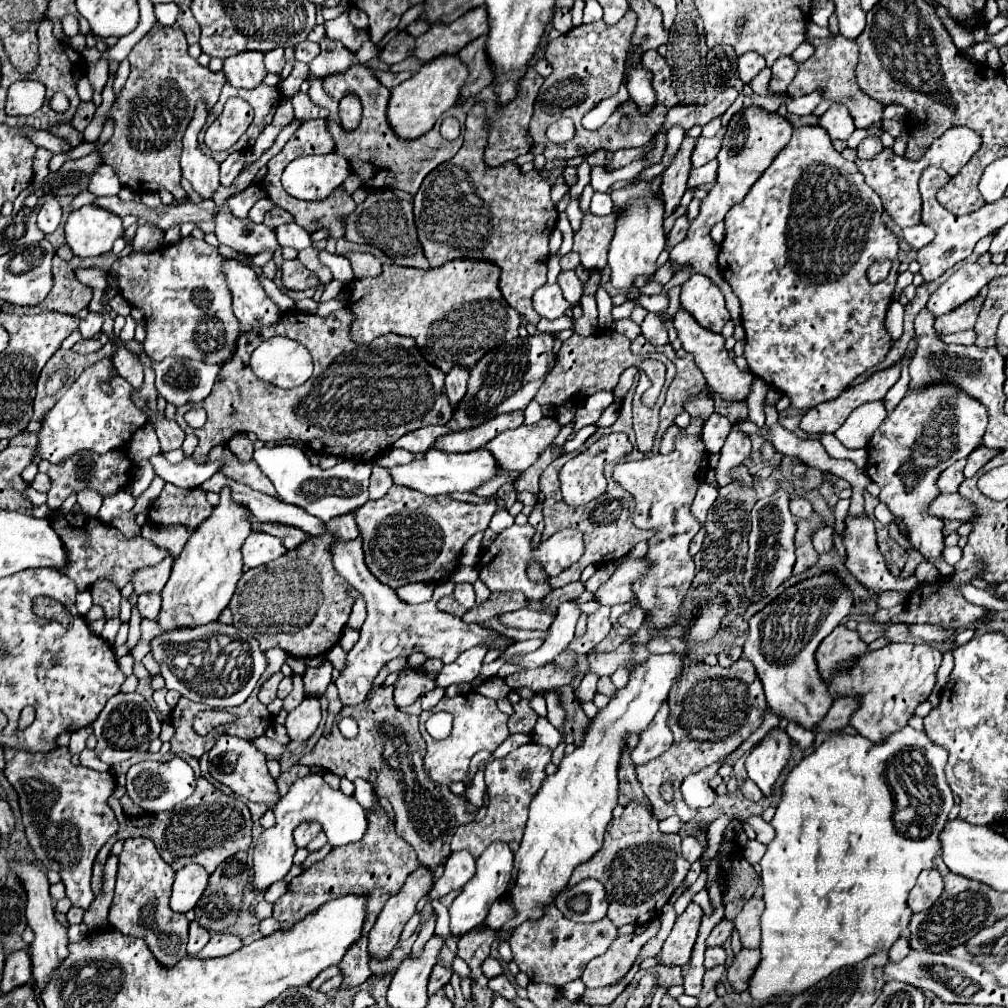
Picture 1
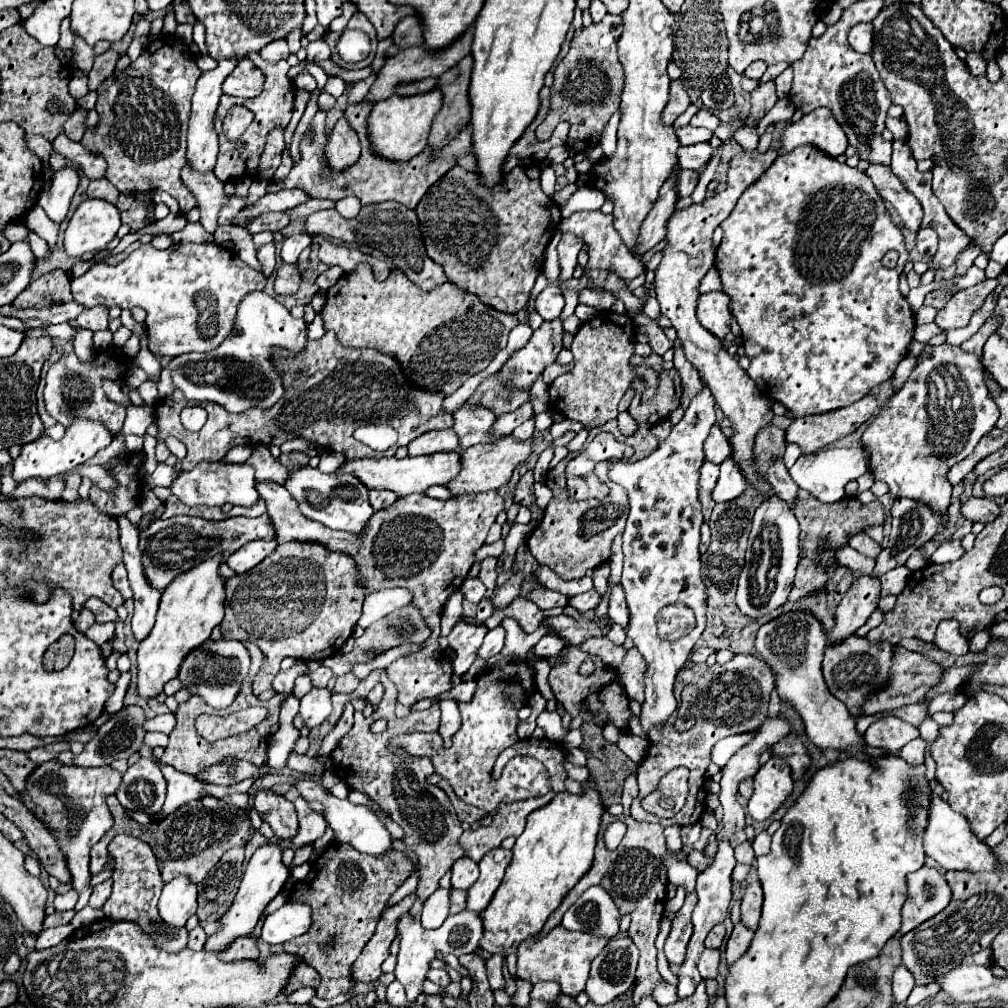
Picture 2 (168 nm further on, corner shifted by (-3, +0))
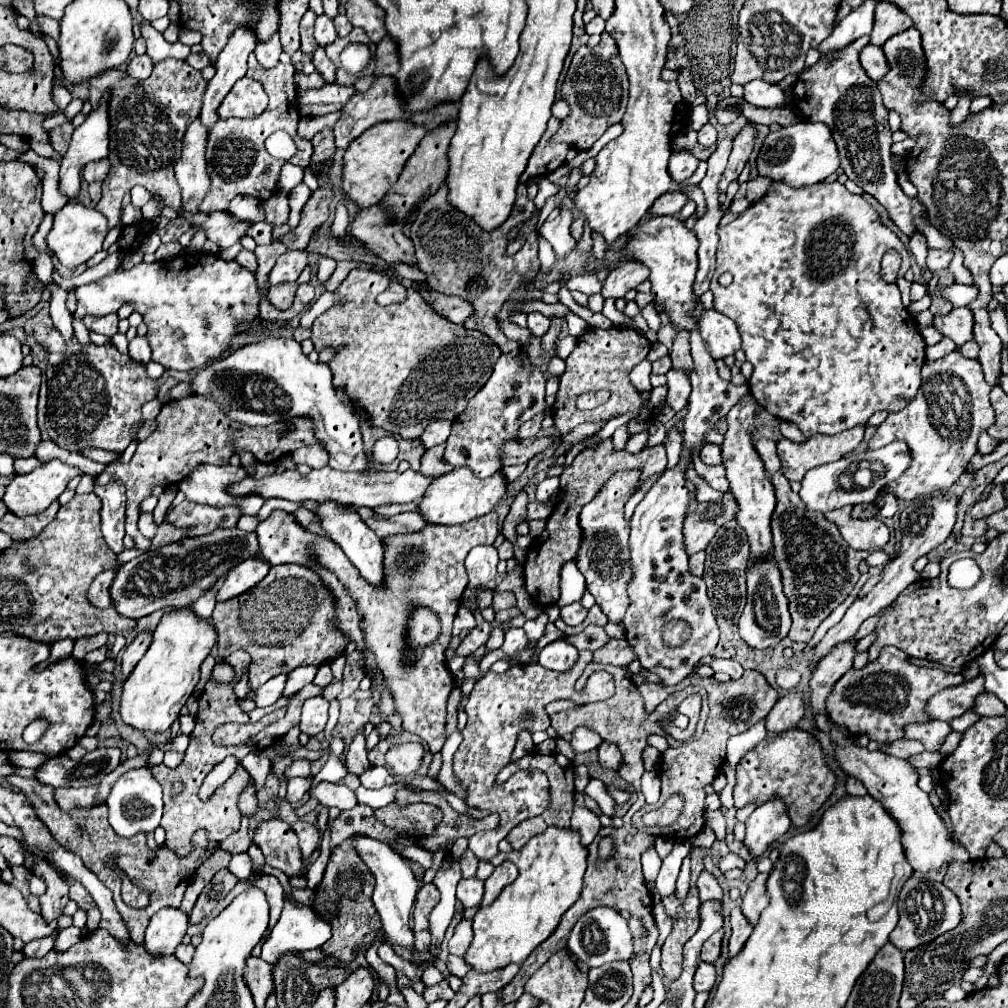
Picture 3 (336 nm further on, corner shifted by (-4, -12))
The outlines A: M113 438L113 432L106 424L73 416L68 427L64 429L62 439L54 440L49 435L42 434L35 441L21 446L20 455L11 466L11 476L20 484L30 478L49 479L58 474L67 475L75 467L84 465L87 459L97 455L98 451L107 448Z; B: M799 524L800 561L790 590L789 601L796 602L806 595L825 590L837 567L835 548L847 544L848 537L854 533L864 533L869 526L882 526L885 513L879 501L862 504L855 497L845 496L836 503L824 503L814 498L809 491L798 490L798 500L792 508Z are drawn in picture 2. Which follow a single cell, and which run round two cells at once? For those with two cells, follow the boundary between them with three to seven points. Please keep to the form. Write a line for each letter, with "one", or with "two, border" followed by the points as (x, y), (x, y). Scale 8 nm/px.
A: one
B: one

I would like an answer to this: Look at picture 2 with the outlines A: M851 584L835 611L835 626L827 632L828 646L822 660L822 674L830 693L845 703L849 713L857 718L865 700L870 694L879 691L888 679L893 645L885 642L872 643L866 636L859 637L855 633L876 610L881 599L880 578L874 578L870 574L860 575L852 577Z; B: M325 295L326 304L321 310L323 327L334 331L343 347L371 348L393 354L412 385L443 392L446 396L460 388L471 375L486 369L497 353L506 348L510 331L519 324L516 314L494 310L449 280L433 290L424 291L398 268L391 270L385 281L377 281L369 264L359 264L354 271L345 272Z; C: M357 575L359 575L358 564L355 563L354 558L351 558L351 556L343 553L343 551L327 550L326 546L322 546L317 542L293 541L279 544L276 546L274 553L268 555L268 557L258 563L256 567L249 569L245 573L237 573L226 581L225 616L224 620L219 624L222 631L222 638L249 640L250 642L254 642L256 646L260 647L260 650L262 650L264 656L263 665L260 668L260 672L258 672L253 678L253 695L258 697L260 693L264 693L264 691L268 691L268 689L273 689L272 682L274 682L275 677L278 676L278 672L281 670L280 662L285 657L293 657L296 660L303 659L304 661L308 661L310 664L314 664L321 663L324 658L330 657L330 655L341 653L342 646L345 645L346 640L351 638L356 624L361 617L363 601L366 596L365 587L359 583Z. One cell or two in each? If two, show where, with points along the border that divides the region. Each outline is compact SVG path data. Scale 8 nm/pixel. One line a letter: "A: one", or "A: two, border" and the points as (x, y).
A: two, border (854, 633), (842, 641), (828, 645)
B: one
C: one

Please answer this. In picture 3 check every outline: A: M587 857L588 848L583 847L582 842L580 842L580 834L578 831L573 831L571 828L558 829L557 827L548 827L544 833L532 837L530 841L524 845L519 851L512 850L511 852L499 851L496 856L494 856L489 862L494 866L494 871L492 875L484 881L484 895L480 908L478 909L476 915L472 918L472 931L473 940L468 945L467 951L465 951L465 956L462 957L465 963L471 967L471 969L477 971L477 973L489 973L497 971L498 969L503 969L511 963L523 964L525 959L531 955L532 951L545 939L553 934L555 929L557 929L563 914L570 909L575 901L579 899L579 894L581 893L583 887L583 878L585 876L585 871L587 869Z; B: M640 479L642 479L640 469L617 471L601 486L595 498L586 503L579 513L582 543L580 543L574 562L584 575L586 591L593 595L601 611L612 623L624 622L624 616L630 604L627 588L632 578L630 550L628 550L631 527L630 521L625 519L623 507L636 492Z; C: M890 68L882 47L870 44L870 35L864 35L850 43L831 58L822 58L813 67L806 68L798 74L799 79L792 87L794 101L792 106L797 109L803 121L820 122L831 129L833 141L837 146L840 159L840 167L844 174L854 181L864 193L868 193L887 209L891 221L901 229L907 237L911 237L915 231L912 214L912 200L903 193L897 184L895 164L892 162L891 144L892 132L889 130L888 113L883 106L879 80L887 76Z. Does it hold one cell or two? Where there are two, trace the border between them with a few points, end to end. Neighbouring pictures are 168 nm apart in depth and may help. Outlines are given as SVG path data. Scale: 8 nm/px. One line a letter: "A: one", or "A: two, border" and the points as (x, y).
A: two, border (494, 867), (504, 860), (510, 860), (516, 866), (518, 874), (490, 903), (481, 906)
B: one
C: two, border (869, 44), (860, 51), (859, 61), (864, 72), (878, 83)

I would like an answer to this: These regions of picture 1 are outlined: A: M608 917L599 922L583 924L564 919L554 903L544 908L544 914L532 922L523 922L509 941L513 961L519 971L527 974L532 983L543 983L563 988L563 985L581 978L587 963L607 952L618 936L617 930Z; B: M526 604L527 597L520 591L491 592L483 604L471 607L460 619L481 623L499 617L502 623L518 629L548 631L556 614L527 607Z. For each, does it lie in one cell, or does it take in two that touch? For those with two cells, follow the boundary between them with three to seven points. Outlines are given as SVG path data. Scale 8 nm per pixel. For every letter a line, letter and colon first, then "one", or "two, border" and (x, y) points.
A: one
B: two, border (526, 606), (504, 612), (499, 617)

